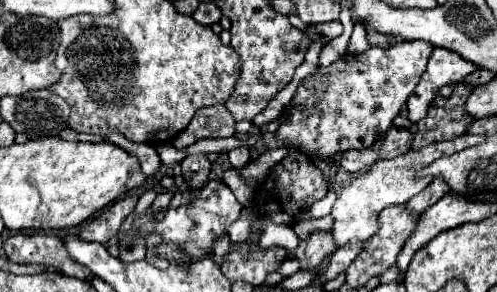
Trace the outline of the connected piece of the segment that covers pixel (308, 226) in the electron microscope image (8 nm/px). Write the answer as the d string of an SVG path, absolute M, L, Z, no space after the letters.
M331 214L319 219L303 218L295 224L293 226L295 233L300 239L305 239L316 230L330 230L333 225L333 218Z

